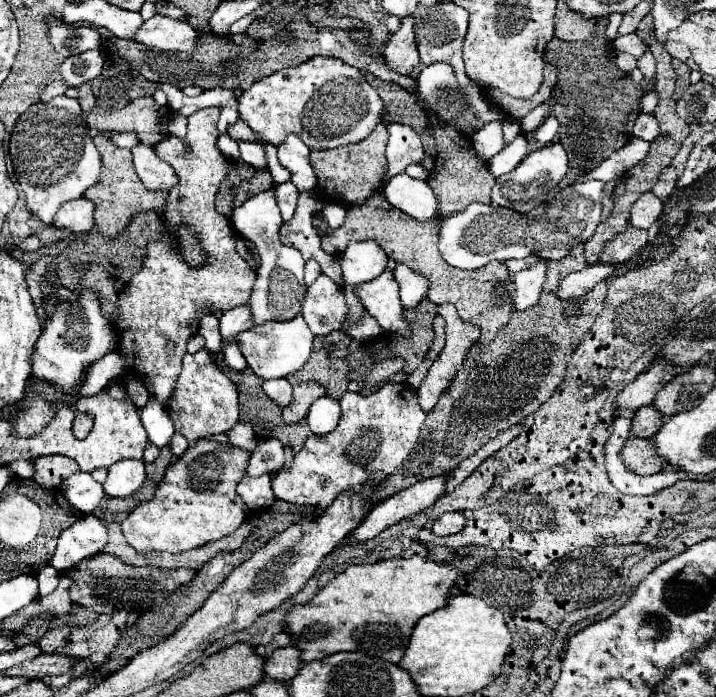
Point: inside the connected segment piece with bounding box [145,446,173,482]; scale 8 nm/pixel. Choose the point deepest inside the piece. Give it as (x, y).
(155, 470)

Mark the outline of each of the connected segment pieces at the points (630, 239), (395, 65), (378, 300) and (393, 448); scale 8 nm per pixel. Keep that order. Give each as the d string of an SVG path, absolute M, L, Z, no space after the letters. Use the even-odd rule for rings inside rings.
M627 226L625 232L617 234L601 252L601 262L605 264L619 264L627 262L635 254L639 254L647 246L647 230Z
M413 16L401 18L399 30L389 36L385 44L385 60L391 70L397 70L401 74L411 74L413 68L419 64Z
M385 268L385 272L379 278L359 286L357 294L365 308L369 310L369 314L381 324L385 332L393 332L407 338L413 334L411 324L403 316L399 286L395 282L391 268Z
M387 382L379 392L361 396L345 392L339 398L341 420L329 434L313 434L295 456L289 470L273 478L277 498L293 504L313 504L325 510L345 490L357 490L367 480L381 480L413 452L427 412L419 406L417 392L405 384Z

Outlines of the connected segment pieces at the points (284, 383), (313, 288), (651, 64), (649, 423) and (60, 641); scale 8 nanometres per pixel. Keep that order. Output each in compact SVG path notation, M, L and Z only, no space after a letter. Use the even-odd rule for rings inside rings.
M287 378L265 380L265 382L263 382L263 390L265 390L265 394L267 394L273 402L277 402L279 406L287 406L287 404L291 402L291 398L293 398L293 388L291 388L291 384L289 384Z
M321 274L309 288L301 310L313 334L329 334L341 330L347 318L347 304L343 288L331 278Z
M649 48L637 60L637 68L649 78L649 88L647 90L653 90L653 82L655 82L655 58L653 58L653 54L651 54Z
M643 406L635 412L631 420L631 434L637 438L651 438L661 424L663 416L653 406Z
M61 626L61 628L47 630L47 632L43 634L43 638L39 640L41 650L43 650L43 652L47 652L47 654L55 652L59 646L63 646L63 644L65 644L65 636L69 636L69 634L71 634L71 630L73 630L71 626Z

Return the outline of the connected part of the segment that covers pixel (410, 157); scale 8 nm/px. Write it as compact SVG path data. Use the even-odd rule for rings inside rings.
M387 122L389 130L389 142L387 142L387 174L385 180L393 178L399 172L405 172L405 168L413 162L421 162L423 158L423 146L419 134L411 126L391 126Z

